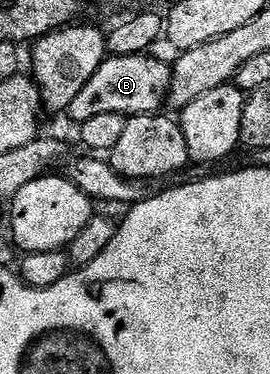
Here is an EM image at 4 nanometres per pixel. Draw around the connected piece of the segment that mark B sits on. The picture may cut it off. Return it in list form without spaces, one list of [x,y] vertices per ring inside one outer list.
[[[153,54],[133,55],[132,57],[120,57],[110,55],[92,73],[88,85],[76,93],[76,101],[72,101],[68,112],[69,118],[75,119],[75,124],[80,125],[84,121],[92,121],[92,117],[101,117],[104,113],[116,113],[117,115],[152,115],[163,110],[170,94],[171,64],[161,63],[153,59]]]

